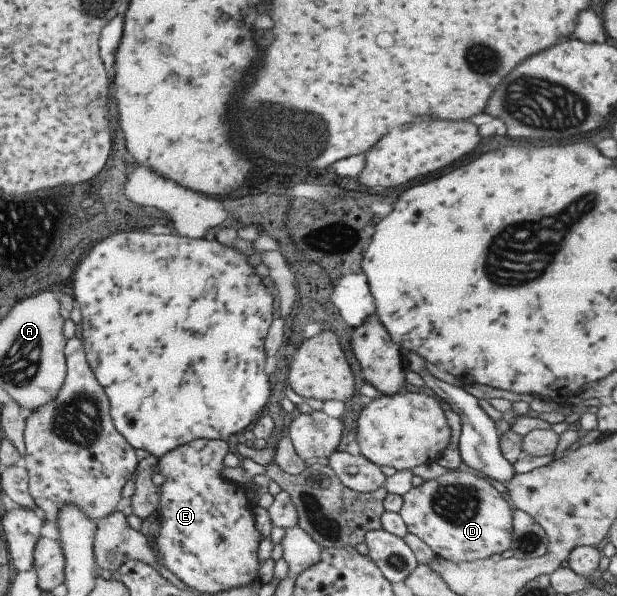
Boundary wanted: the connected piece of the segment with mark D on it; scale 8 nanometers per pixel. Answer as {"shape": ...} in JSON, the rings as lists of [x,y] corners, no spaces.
{"shape":[[[452,469],[435,479],[423,482],[403,496],[405,503],[400,514],[406,522],[410,532],[423,540],[442,559],[448,559],[457,563],[471,563],[485,561],[494,554],[506,552],[513,548],[514,534],[514,514],[513,506],[504,500],[504,496],[496,490],[496,486],[480,478],[472,472],[462,472],[462,470]]]}

